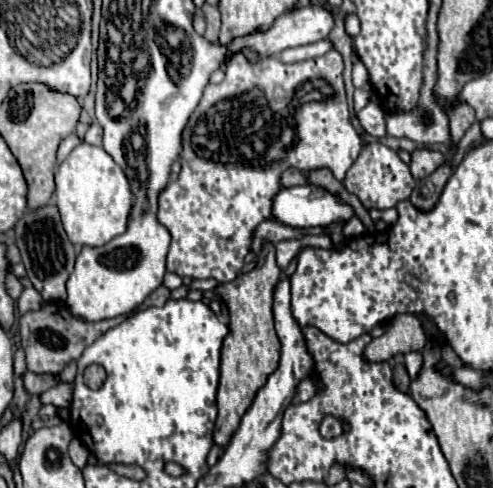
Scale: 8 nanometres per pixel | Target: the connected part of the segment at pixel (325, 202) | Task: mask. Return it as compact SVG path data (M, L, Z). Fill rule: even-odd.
M298 185L298 187L282 187L272 199L272 219L294 227L294 229L310 229L310 227L326 227L334 221L348 221L352 219L352 207L344 205L336 195L328 193L326 189L314 185Z

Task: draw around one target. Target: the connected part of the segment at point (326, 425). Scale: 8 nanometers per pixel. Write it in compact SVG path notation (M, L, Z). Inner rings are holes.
M324 415L324 419L320 421L320 435L324 439L334 439L338 435L342 435L342 425L336 417L332 415Z

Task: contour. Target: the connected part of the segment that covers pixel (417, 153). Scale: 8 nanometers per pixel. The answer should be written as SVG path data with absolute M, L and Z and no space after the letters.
M414 149L412 151L412 161L410 161L410 169L414 179L424 179L428 177L432 171L436 171L442 163L444 163L444 155L432 149Z

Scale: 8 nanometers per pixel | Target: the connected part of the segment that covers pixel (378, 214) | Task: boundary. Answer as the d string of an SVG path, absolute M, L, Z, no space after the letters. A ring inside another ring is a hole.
M390 208L384 211L378 211L377 209L370 209L369 210L370 216L372 220L383 220L388 225L394 224L398 219L398 213L396 208Z

